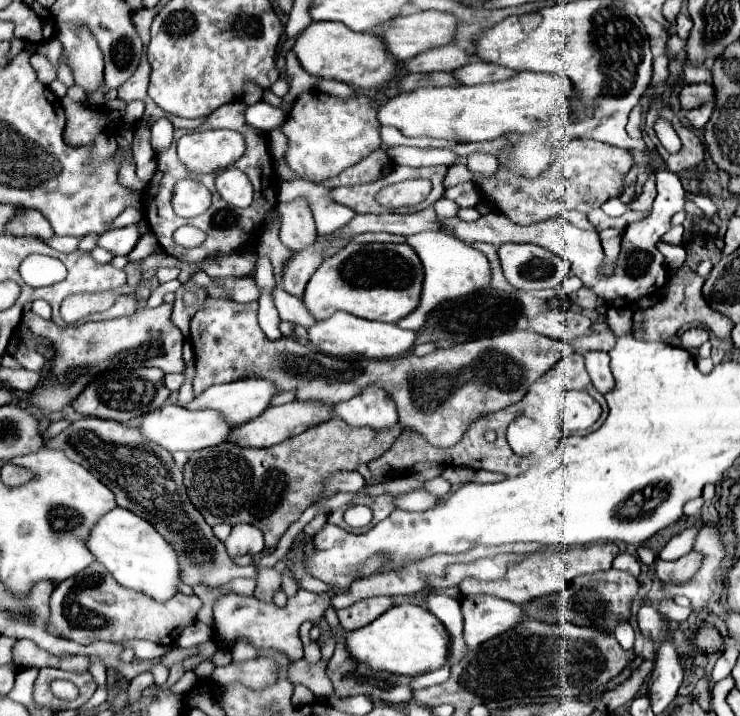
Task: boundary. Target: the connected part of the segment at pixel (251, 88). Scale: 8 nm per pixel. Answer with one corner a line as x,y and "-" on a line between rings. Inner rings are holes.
247,82
242,99
247,105
252,105
261,100
262,93
263,90
254,82

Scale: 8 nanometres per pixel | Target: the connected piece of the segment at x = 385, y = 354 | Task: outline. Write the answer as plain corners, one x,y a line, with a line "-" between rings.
336,312
328,320
316,322
312,328
308,328
310,342
330,356
364,356
368,360
386,360
394,356
406,354
414,342
416,332
404,330
398,324
386,324
386,322
372,322
364,318
356,318
346,312

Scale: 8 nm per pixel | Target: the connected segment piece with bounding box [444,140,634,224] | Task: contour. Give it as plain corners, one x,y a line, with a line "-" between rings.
572,140
572,142
556,146
554,158
552,158
548,170
544,170
544,174
540,174
534,180
514,176
504,166
498,168
496,176
486,180
478,174
472,174
466,166
454,164
448,168
444,186
450,188
450,186
472,180
480,188
484,188
490,204
496,206
498,212
506,214
512,222
534,224
540,220
562,216
570,210
578,210
580,202
602,204
608,198
618,196
624,176
632,166
634,166
634,160
632,160
632,152
628,152
628,150
622,150
622,148
616,148
610,144
602,144
602,142
594,142
594,140

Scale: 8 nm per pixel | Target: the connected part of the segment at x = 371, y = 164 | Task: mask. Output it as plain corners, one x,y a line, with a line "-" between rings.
376,150
372,152
368,158
364,158
362,162
342,170
338,176
328,178
326,182
322,182
324,186
336,188
336,186
354,186
354,184
368,184
372,180
378,180
380,176
384,176
390,170
390,158
386,156
384,150

